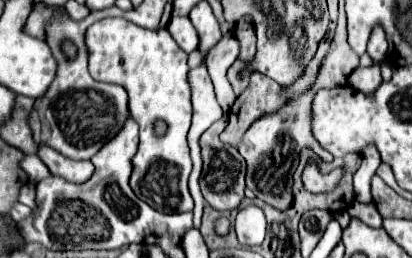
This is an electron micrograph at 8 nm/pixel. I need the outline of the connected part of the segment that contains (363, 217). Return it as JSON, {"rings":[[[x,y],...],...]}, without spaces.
{"rings":[[[354,201],[354,203],[348,207],[348,213],[350,213],[352,217],[360,219],[362,223],[366,223],[368,227],[380,227],[380,225],[382,225],[382,217],[380,217],[380,213],[374,209],[372,203],[362,205],[362,203]]]}

